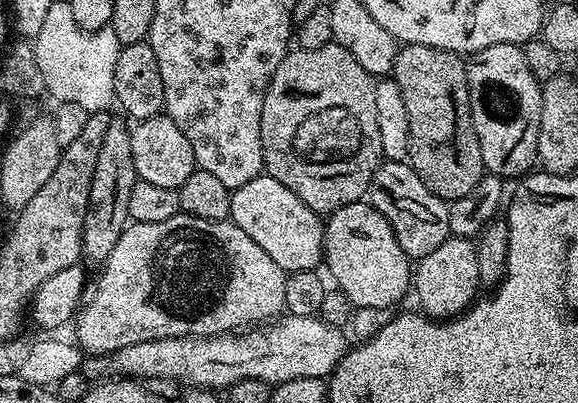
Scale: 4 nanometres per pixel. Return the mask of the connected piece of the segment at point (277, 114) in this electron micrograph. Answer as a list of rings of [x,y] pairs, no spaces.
[[[333,42],[320,46],[320,50],[298,48],[287,51],[280,66],[276,66],[276,74],[272,74],[272,82],[268,82],[268,90],[264,94],[264,110],[260,114],[260,138],[262,139],[262,162],[265,175],[276,178],[276,182],[288,186],[288,190],[292,190],[292,194],[296,194],[296,198],[300,198],[304,206],[308,206],[319,214],[329,214],[340,210],[340,206],[359,203],[369,193],[372,178],[379,166],[384,163],[380,126],[376,126],[375,77],[370,76],[368,70],[364,70],[364,66],[360,66],[360,62],[356,62],[356,58],[352,58],[352,54],[344,50],[344,46]]]

